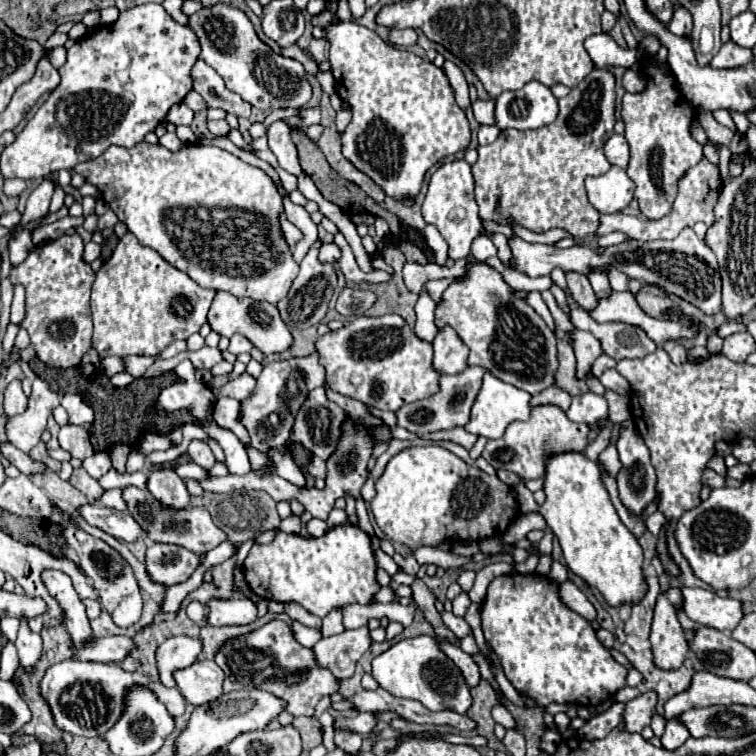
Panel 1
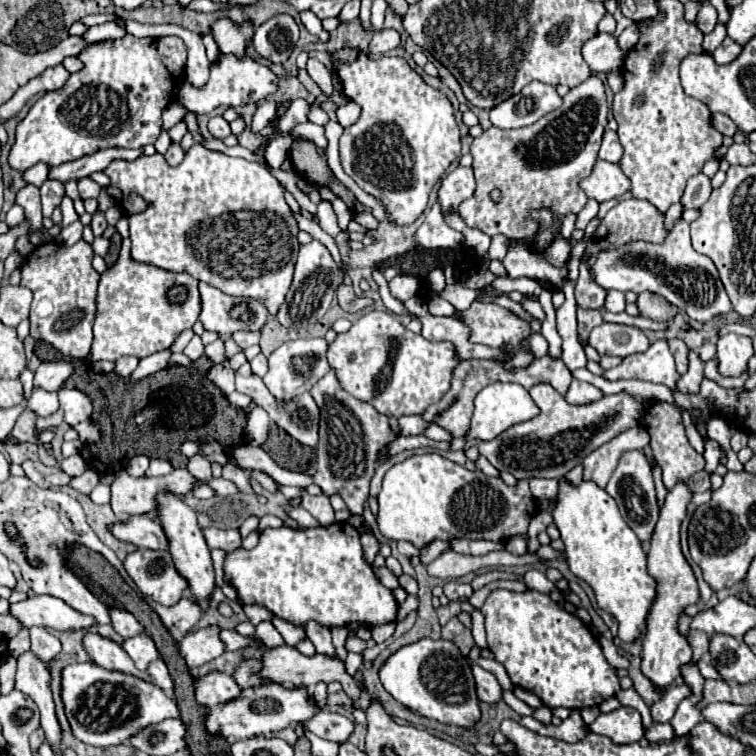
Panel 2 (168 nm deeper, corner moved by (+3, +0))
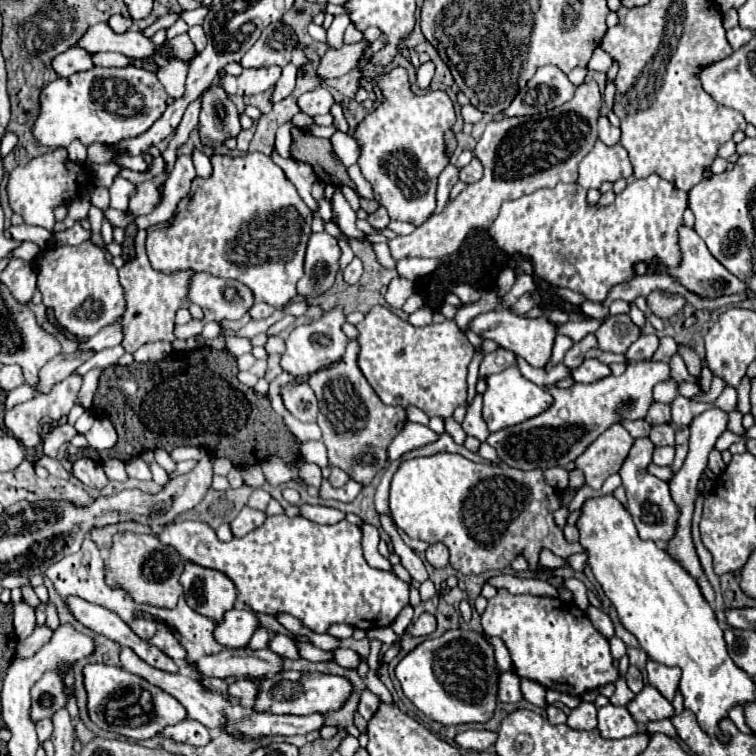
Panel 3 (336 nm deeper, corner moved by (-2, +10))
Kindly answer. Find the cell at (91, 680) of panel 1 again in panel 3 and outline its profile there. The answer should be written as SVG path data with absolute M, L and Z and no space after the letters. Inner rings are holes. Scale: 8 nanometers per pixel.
M89 664L85 666L83 674L89 696L89 716L103 730L127 736L131 740L145 740L161 734L165 726L177 724L187 718L187 712L183 712L183 706L173 696L167 696L167 692L163 692L161 688L155 688L147 680L123 668L107 664Z

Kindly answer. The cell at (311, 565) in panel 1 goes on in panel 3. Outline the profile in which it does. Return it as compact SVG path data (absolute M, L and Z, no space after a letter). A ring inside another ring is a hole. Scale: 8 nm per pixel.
M281 514L267 518L263 526L243 538L233 538L231 542L221 542L215 536L215 530L205 522L175 522L163 526L157 536L163 544L173 546L185 562L227 574L239 590L239 602L249 606L253 612L269 616L277 616L279 612L291 614L301 620L305 628L317 634L325 634L331 624L349 624L363 630L391 626L397 614L409 606L409 584L387 570L377 570L367 564L361 550L361 528L347 520L333 526L321 526L303 516L289 518Z

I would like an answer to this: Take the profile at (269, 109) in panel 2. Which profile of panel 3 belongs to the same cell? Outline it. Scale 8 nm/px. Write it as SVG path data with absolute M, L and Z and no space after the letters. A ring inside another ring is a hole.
M293 62L283 66L283 74L281 74L281 78L279 78L279 82L275 84L275 90L273 90L273 98L271 98L273 102L279 102L293 92L295 76L297 76L297 66Z

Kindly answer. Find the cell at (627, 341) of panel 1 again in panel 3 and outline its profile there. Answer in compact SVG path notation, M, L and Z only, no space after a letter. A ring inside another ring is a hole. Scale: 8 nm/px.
M619 314L609 318L597 332L595 338L599 342L599 350L625 354L629 346L639 338L639 328L631 322L627 314Z

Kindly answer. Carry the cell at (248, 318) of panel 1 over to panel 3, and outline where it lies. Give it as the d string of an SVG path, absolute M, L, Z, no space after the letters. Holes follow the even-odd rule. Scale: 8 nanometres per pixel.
M197 272L191 276L187 300L203 308L205 322L239 320L255 302L245 284L237 280L215 278L207 272Z

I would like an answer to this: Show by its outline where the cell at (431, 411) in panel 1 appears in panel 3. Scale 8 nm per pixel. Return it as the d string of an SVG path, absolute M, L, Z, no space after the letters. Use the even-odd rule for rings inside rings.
M499 348L499 350L495 350L495 352L491 352L483 358L479 374L481 376L491 376L495 372L501 372L501 370L509 368L509 366L515 366L515 354L511 354L505 348Z

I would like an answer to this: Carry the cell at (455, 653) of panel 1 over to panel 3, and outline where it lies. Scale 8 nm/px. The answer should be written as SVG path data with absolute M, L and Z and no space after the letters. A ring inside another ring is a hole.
M513 670L501 672L501 676L499 676L499 700L501 702L519 702L519 700L523 700L521 678Z

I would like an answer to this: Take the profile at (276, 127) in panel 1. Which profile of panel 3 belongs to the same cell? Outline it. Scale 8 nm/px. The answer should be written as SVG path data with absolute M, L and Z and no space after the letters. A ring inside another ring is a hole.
M315 88L315 90L311 90L311 92L305 92L299 100L297 100L297 104L299 104L299 108L305 112L305 114L309 114L309 116L317 116L317 114L327 114L329 110L331 110L331 106L333 106L333 96L331 96L331 92L327 90L327 88Z

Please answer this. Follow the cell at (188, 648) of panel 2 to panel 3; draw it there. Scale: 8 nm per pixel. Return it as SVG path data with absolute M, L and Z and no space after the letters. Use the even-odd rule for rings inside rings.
M229 610L221 624L215 624L215 638L227 648L243 648L259 628L259 620L251 610Z

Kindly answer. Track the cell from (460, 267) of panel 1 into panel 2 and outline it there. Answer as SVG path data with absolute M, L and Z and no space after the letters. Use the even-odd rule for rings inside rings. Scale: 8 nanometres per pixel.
M398 274L396 278L390 280L390 292L400 302L416 296L418 288L420 288L420 278L412 276L412 274Z

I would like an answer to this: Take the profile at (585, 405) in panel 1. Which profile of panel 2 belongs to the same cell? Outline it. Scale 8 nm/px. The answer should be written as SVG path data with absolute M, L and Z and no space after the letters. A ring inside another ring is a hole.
M574 380L572 384L570 384L570 390L566 392L566 402L570 402L572 406L584 406L586 402L598 402L598 398L602 398L604 394L596 388L596 386L592 386L592 384L588 384L588 382L580 382L580 380Z

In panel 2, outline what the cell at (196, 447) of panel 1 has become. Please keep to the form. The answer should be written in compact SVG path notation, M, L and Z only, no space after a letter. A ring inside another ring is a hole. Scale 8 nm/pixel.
M196 454L196 456L192 456L192 458L188 460L188 472L190 472L196 480L200 480L200 482L206 482L206 480L212 478L210 462L208 462L206 456L202 456L202 454Z

